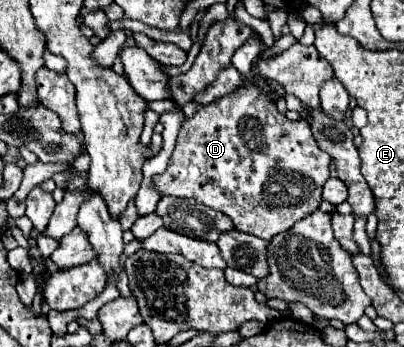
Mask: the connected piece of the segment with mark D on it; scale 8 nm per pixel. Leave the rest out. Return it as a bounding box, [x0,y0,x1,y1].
[155,77,331,241]

